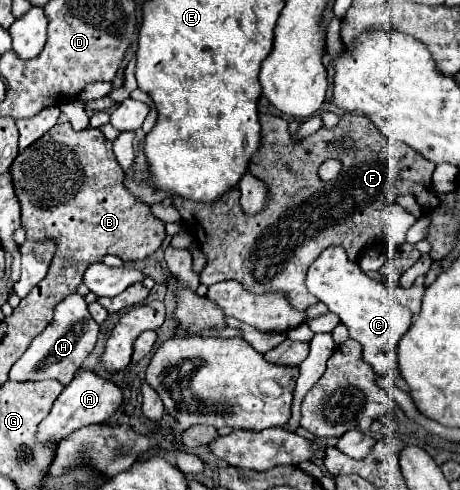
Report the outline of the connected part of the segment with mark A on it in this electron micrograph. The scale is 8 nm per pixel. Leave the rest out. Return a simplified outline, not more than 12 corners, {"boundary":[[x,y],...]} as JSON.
{"boundary":[[79,371],[39,423],[39,443],[67,439],[119,409],[121,389]]}

